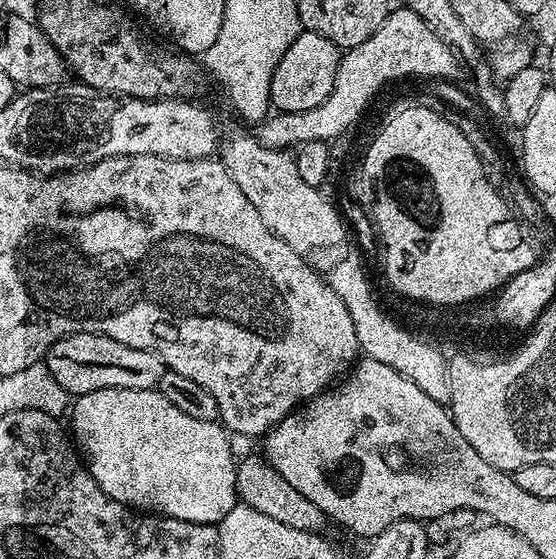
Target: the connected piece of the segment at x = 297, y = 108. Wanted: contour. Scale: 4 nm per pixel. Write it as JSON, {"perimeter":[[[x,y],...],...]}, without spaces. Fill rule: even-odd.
{"perimeter":[[[301,31],[293,43],[289,43],[289,51],[281,55],[281,63],[277,63],[277,71],[273,71],[273,83],[269,83],[272,110],[280,113],[300,113],[313,111],[313,107],[321,107],[325,99],[333,91],[333,83],[337,79],[337,67],[341,51],[325,35]]]}

